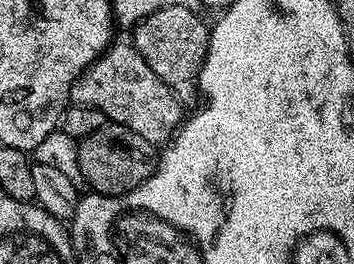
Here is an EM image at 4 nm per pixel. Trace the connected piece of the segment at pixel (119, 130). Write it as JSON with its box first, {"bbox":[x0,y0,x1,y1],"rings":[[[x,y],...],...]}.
{"bbox":[77,124,157,194],"rings":[[[108,124],[78,139],[77,168],[79,178],[87,181],[94,193],[126,194],[133,187],[140,186],[157,169],[157,146],[145,140],[145,136],[137,136],[137,132],[128,126]]]}

